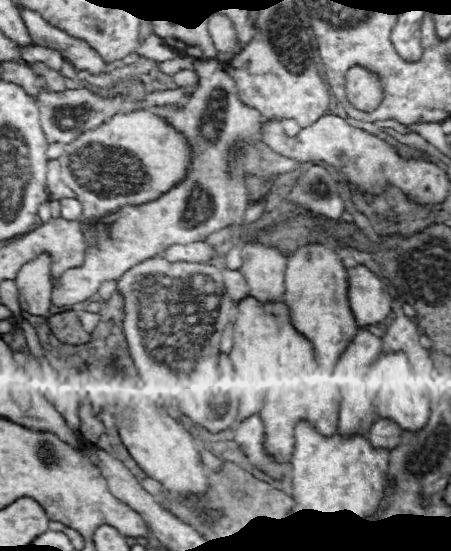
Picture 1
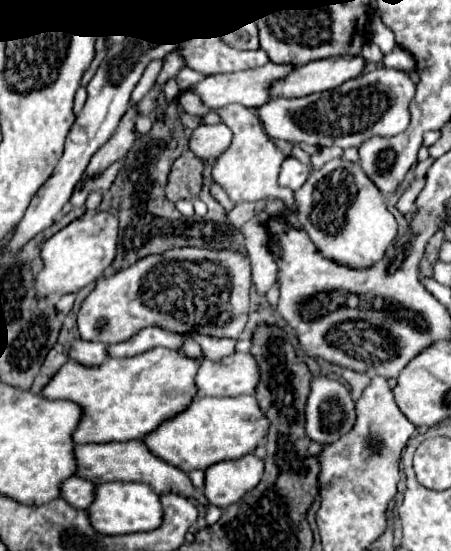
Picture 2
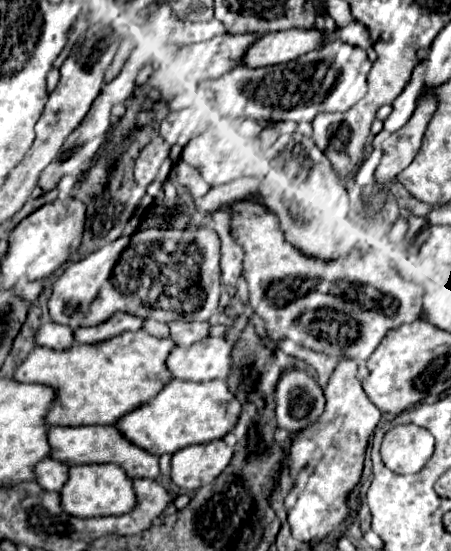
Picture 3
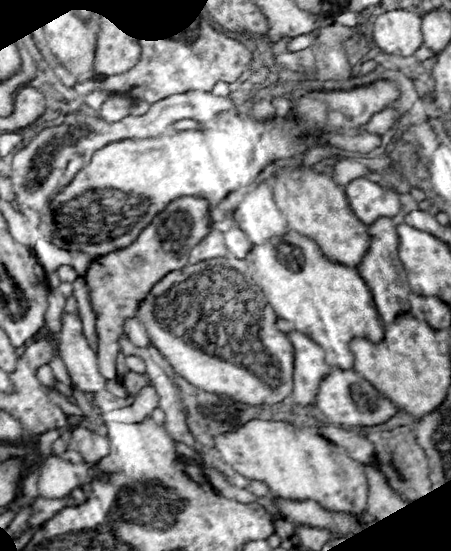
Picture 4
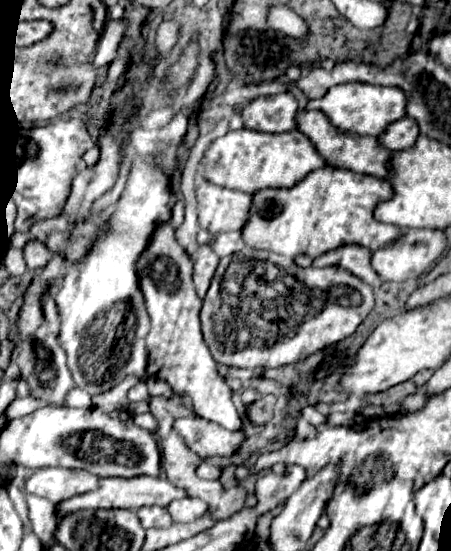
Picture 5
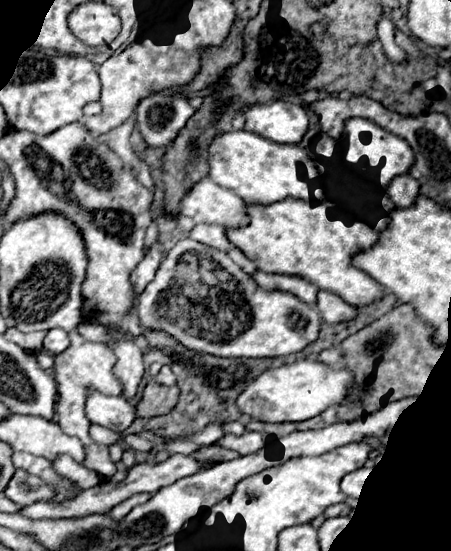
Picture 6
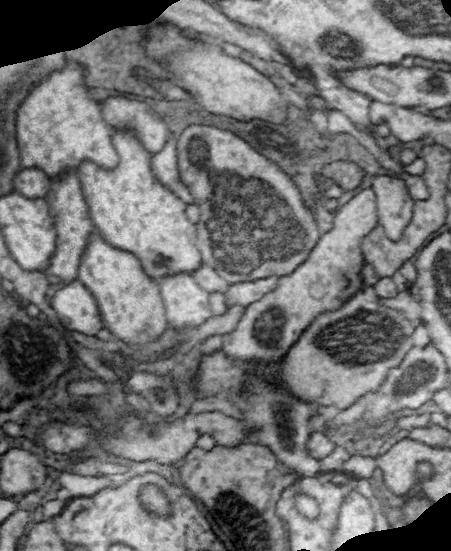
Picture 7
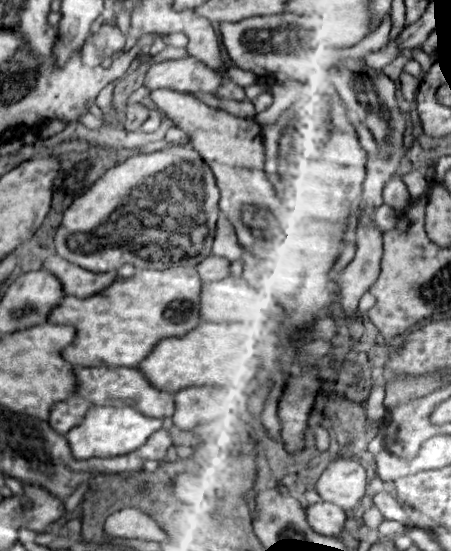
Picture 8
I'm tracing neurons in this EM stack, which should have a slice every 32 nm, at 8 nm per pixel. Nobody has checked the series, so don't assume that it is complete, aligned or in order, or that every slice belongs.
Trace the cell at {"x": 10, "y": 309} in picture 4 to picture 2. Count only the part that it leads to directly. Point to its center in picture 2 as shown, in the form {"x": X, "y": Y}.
{"x": 377, "y": 103}

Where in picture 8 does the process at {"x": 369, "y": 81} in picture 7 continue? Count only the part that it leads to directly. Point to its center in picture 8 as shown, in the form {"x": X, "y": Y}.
{"x": 81, "y": 5}

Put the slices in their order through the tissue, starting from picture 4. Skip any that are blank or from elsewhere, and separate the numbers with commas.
4, 8, 5, 7, 1, 6, 3, 2

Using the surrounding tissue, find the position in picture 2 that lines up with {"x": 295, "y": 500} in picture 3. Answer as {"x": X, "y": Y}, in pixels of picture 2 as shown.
{"x": 327, "y": 514}

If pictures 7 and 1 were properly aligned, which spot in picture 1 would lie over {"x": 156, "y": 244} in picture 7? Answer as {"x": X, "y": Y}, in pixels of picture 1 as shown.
{"x": 272, "y": 329}

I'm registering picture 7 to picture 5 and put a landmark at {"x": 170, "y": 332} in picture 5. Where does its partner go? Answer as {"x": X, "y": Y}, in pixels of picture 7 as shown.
{"x": 318, "y": 290}

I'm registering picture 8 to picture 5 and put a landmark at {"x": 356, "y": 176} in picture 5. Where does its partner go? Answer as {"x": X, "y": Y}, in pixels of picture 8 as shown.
{"x": 98, "y": 362}

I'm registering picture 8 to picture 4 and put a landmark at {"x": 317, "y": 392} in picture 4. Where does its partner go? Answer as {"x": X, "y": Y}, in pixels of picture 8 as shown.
{"x": 48, "y": 276}

